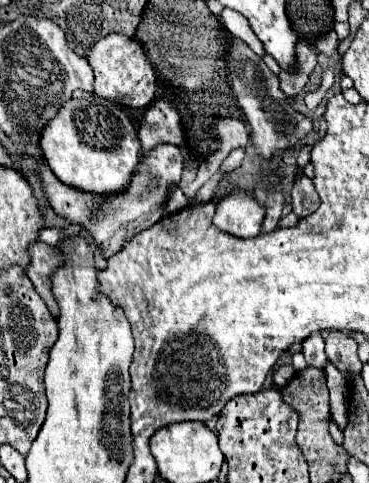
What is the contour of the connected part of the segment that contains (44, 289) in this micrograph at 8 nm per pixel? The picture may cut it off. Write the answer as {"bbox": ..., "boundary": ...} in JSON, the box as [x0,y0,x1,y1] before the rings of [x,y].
{"bbox":[25,242,57,316],"boundary":[[[33,242],[29,244],[29,256],[31,256],[31,262],[25,272],[33,282],[35,290],[39,292],[39,296],[49,306],[51,314],[57,316],[57,302],[53,300],[51,284],[49,284],[49,272],[57,268],[57,252],[53,252],[53,248],[49,248],[45,242]]]}

